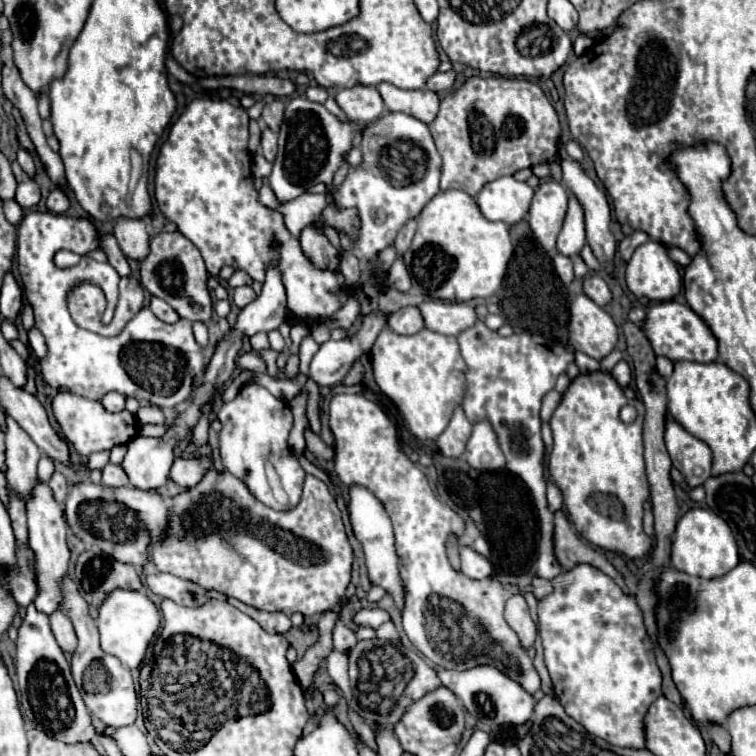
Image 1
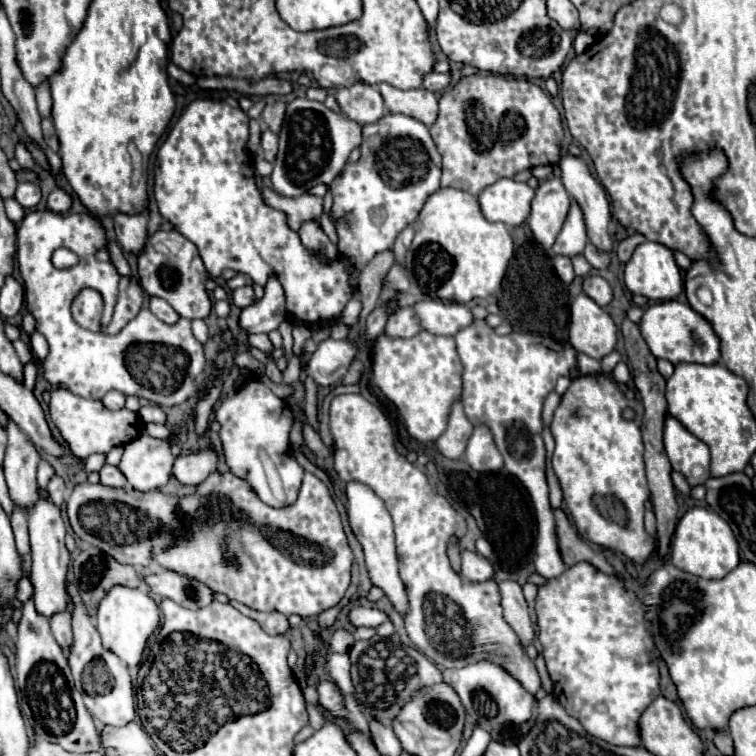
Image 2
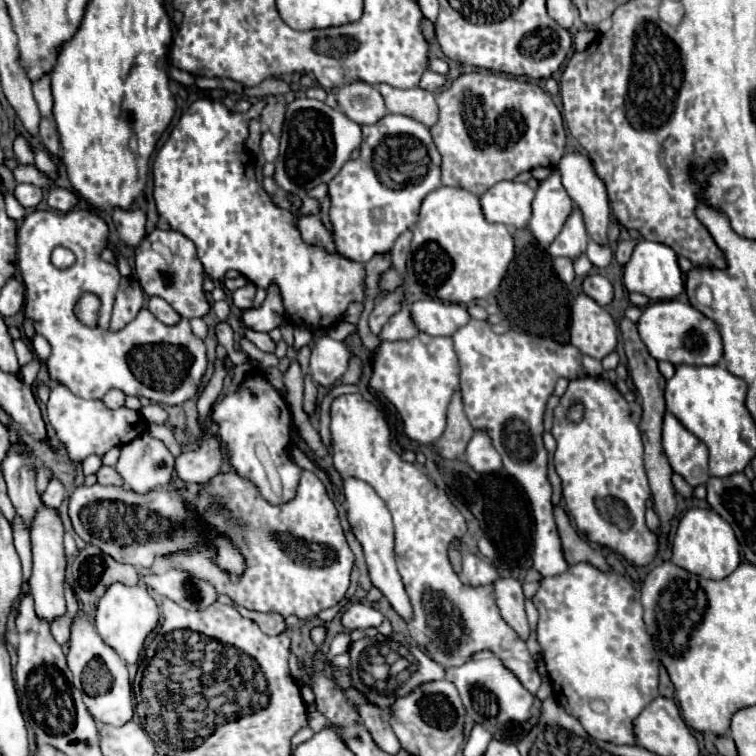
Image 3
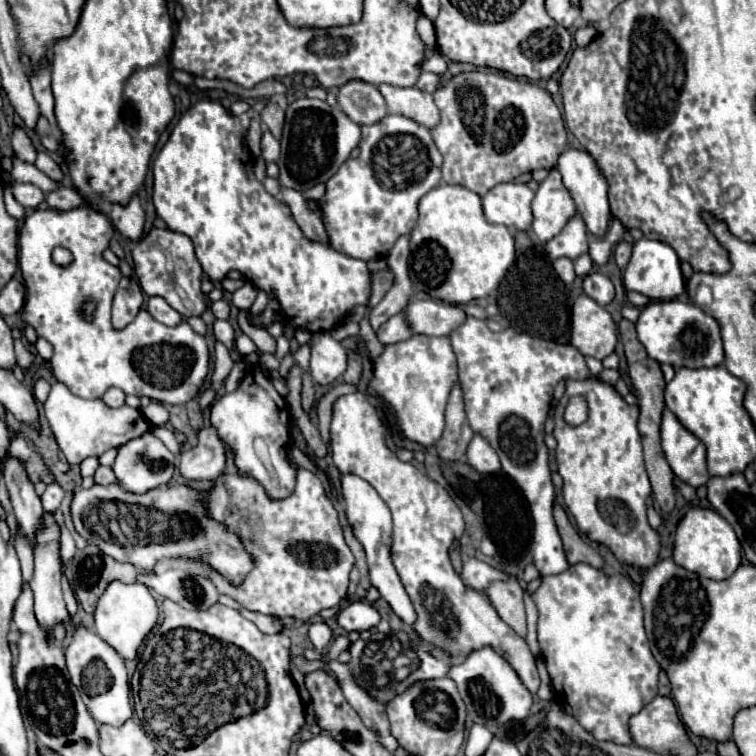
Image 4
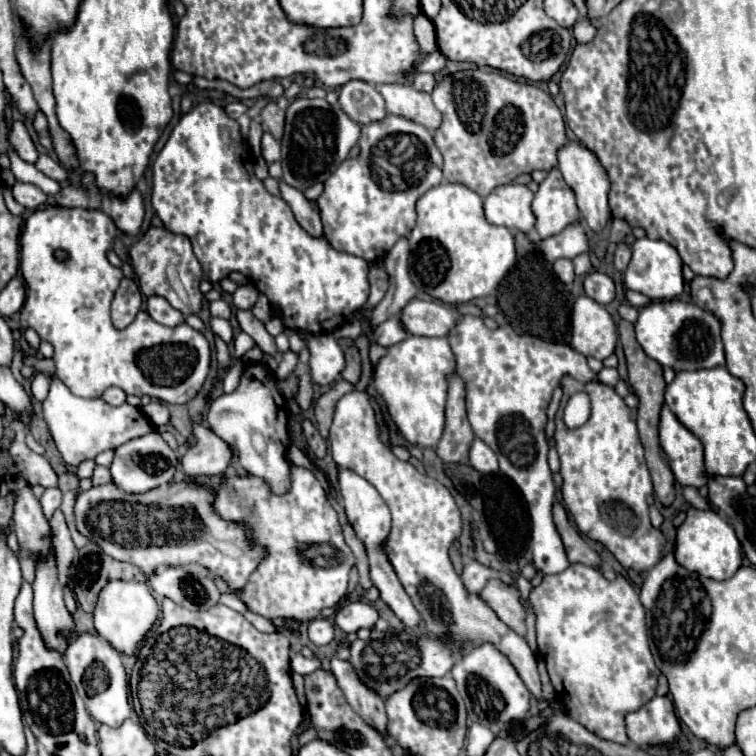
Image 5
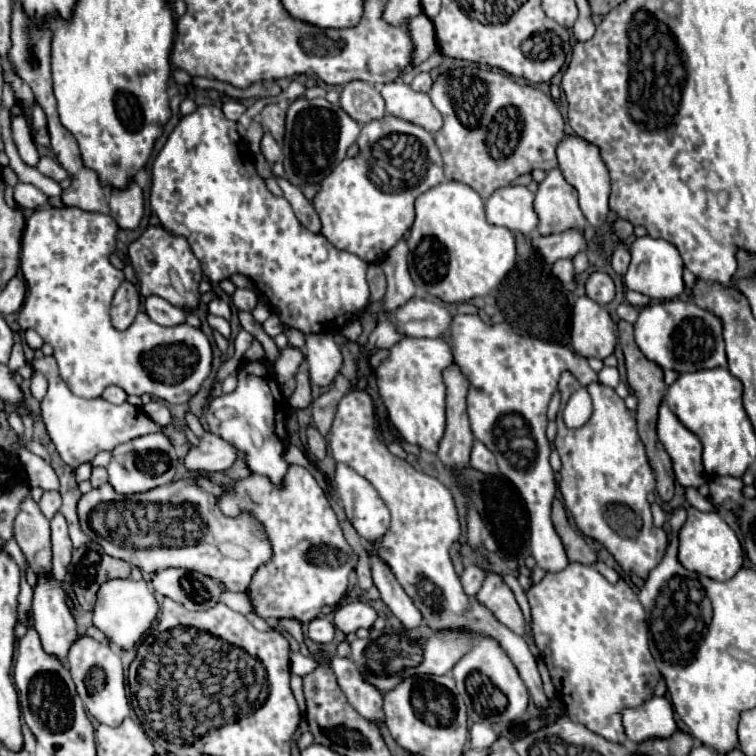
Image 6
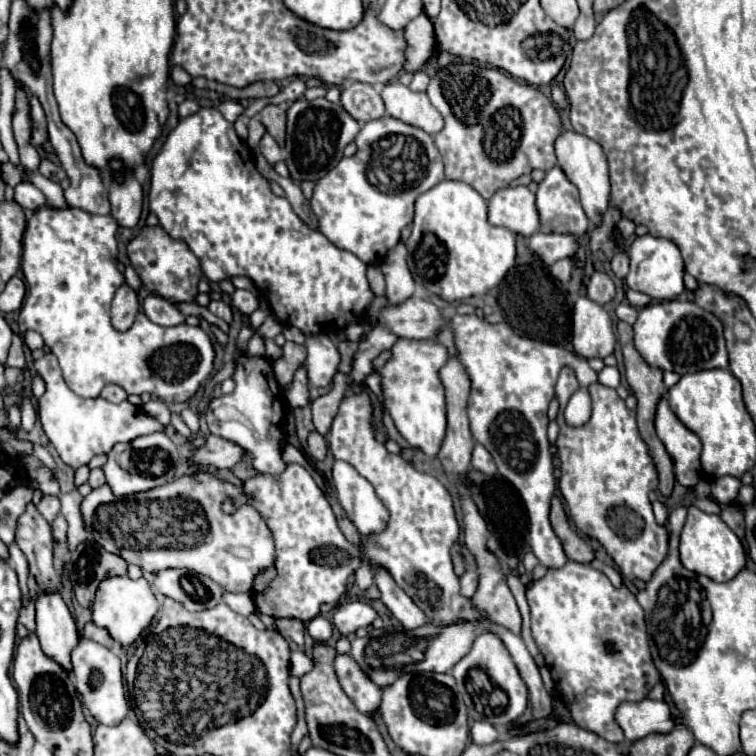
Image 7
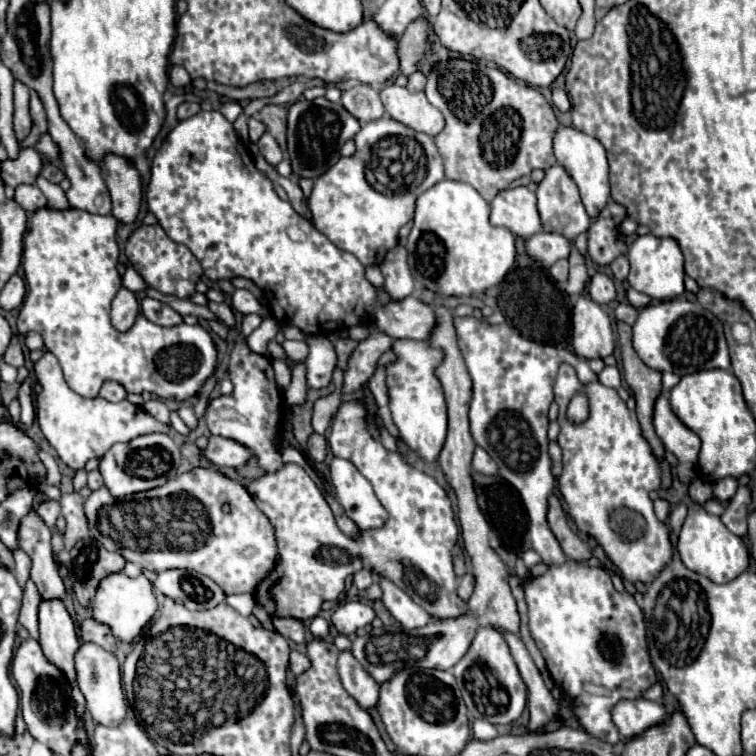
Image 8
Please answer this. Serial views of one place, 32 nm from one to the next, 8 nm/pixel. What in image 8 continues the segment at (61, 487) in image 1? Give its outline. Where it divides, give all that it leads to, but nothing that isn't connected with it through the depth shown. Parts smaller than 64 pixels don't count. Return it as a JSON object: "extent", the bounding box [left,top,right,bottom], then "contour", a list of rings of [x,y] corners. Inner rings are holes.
{"extent":[36,500,60,528],"contour":[[[48,500],[48,502],[40,504],[40,506],[36,508],[36,512],[38,512],[38,516],[44,520],[44,524],[46,524],[48,528],[52,528],[52,526],[56,524],[58,514],[60,514],[60,504],[54,502],[54,500]]]}

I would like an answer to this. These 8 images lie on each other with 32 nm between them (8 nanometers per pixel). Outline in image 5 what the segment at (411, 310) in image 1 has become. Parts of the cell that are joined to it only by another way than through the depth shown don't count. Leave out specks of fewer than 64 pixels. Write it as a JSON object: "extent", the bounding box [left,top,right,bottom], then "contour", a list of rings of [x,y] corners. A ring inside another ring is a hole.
{"extent":[372,316,408,348],"contour":[[[392,316],[388,318],[386,322],[382,322],[374,332],[372,332],[372,342],[384,346],[384,348],[390,348],[394,346],[396,342],[404,340],[408,334],[404,334],[404,328],[400,326],[400,320],[398,316]]]}

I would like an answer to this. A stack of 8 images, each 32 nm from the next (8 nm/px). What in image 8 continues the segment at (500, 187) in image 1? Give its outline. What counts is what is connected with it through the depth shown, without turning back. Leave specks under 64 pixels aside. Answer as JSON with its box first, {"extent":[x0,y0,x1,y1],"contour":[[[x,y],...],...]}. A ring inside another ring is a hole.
{"extent":[490,186,542,240],"contour":[[[524,186],[502,190],[490,202],[490,208],[492,226],[504,226],[524,240],[542,230],[542,220],[536,208],[536,194]]]}

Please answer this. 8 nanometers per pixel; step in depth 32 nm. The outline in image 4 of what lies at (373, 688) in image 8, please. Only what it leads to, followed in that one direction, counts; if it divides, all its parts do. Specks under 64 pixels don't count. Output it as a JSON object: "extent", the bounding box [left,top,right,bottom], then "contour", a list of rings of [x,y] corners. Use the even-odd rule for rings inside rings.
{"extent":[330,660,398,752],"contour":[[[330,660],[330,670],[336,676],[336,680],[338,680],[338,684],[340,684],[340,688],[344,692],[346,700],[348,700],[348,704],[358,712],[362,722],[378,734],[378,738],[384,744],[384,748],[394,752],[398,748],[398,742],[390,734],[390,726],[388,726],[384,704],[378,702],[362,686],[356,684],[348,664],[338,662],[338,660]]]}

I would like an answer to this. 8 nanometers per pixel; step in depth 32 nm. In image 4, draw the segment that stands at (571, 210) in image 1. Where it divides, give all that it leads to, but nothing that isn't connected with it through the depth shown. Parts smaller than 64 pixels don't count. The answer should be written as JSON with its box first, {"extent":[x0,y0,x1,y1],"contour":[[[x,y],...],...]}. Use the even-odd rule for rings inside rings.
{"extent":[544,214,588,260],"contour":[[[576,214],[558,236],[554,236],[544,244],[544,250],[550,260],[562,258],[562,256],[574,260],[576,256],[588,252],[588,234],[586,234],[584,220]]]}

